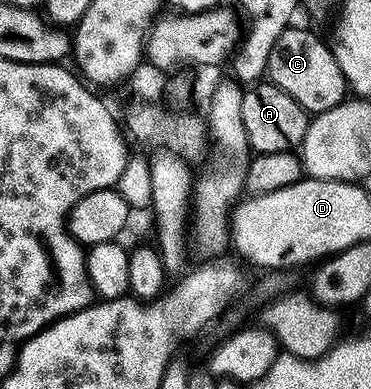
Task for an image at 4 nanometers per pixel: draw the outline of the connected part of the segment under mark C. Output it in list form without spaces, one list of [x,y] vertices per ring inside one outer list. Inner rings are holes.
[[[289,26],[274,44],[269,56],[267,79],[294,98],[309,114],[325,112],[343,104],[350,89],[329,41],[319,40],[308,28],[296,27]]]

